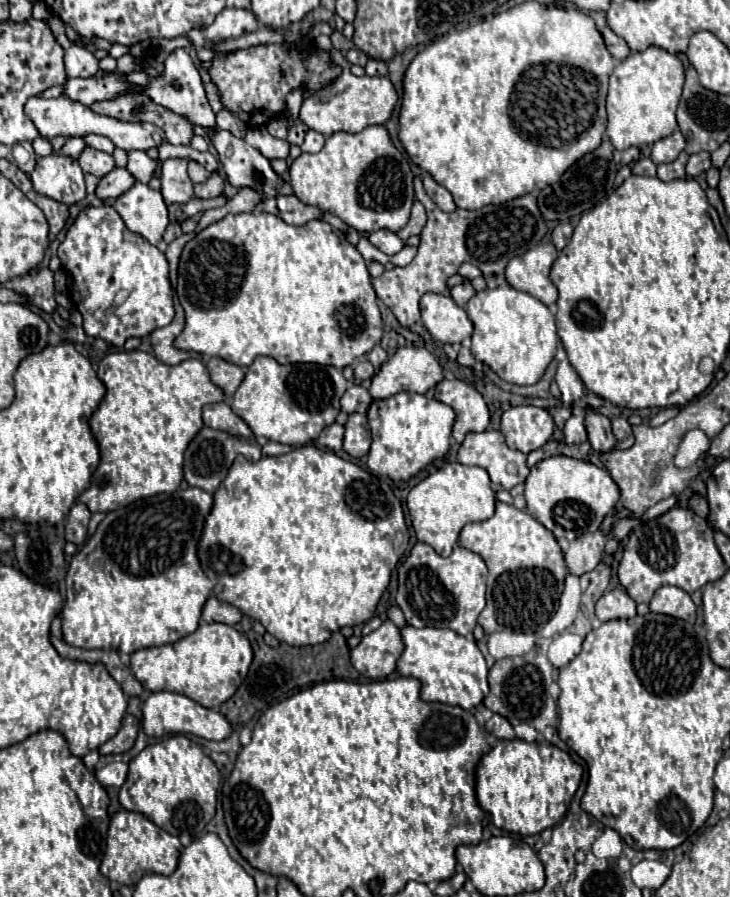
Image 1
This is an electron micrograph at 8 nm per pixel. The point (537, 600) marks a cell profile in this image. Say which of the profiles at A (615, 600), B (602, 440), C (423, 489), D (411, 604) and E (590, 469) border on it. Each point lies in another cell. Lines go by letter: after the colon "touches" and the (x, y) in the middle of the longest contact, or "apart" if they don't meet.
A: apart
B: apart
C: touches (475, 521)
D: touches (487, 575)
E: touches (541, 523)

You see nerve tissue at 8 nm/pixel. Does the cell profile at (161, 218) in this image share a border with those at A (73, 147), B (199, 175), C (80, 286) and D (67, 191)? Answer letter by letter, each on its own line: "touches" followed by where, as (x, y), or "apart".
A: apart
B: apart
C: touches (130, 228)
D: apart

